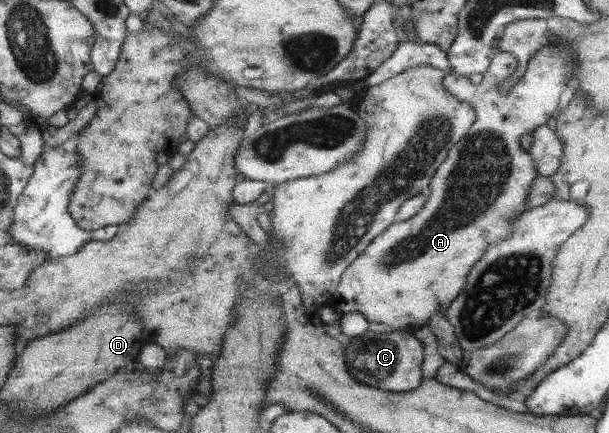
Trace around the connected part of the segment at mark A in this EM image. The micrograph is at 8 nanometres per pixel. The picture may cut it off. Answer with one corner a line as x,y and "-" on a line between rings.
561,44
545,46
545,48
537,50
537,54
533,54
527,61
526,69
521,75
521,78
509,87
509,89
501,91
501,87
499,86
501,86
504,80
515,70
515,67
515,60
511,58
507,52
497,52
495,50
488,69
482,74
482,79
479,84
472,84
466,76
453,74
444,75
442,80
444,89
457,98
458,101
466,102
473,108
475,113
474,121
468,128
468,131
448,150
443,162
435,169
433,176
430,178
429,186
427,187
429,191
431,191
431,194
429,194
426,203
421,205
410,219
393,222
379,237
372,238
372,244
368,245
364,252
349,265
349,268
344,272
344,276
341,279
340,288
338,288
338,300
331,304
338,311
341,311
343,314
357,311
365,317
368,323
379,322
387,326
406,328
408,331
420,325
425,325
432,314
435,314
438,310
447,310
450,302
459,294
461,287
465,284
465,278
469,269
475,264
475,261
481,258
485,249
488,248
490,244
497,244
510,235
510,222
524,210
526,200
528,200
529,185
531,185
532,180
536,177
534,160
528,155
528,152
519,145
519,138
521,138
522,134
532,132
536,126
545,125
548,118
555,115
559,96
561,96
561,92
563,92
563,89
567,86
567,82
572,78
574,59
571,58
571,54
567,52
567,46
565,46
565,44
563,44
563,46
561,46

